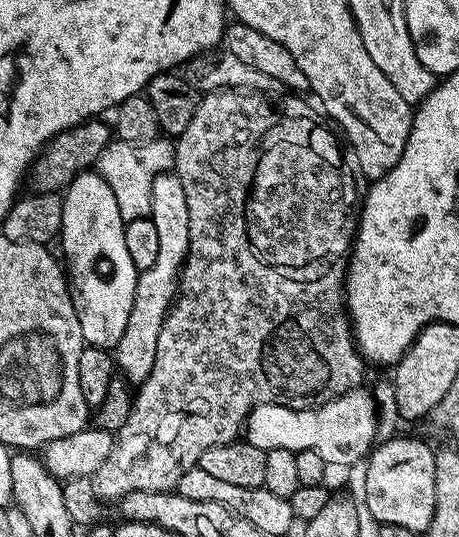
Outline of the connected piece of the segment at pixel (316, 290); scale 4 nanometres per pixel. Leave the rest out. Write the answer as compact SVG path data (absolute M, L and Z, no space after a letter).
M216 90L197 101L194 120L190 120L186 132L175 139L174 173L182 180L186 208L190 208L188 255L180 267L176 297L162 324L162 332L158 332L154 368L150 368L150 376L139 383L130 416L126 416L126 424L115 431L110 456L106 456L102 468L91 477L97 499L105 503L122 500L130 492L175 491L185 472L198 465L206 448L234 442L241 437L248 413L255 406L269 402L295 410L310 410L357 389L363 383L360 381L364 378L366 362L356 349L346 309L348 259L356 241L358 221L355 154L352 153L340 166L334 166L342 200L342 250L326 252L302 266L267 262L256 255L256 246L244 223L250 216L250 206L256 194L260 164L270 150L290 144L312 152L314 148L336 148L342 141L341 135L323 117L316 118L315 112L300 99L303 97L288 97L292 98L284 98L275 106L260 92Z

